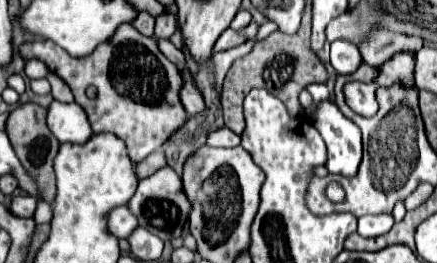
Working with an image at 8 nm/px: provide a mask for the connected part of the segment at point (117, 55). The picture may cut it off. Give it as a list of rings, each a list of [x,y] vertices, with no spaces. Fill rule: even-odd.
[[[133,25],[119,27],[111,37],[111,43],[99,45],[83,59],[71,57],[51,41],[25,43],[21,45],[21,55],[25,59],[41,59],[51,73],[59,75],[71,87],[75,103],[85,109],[93,133],[113,133],[123,139],[133,163],[143,161],[189,121],[181,103],[183,81],[179,69],[159,51],[157,39],[141,35]],[[89,85],[97,87],[95,99],[85,95]]]

